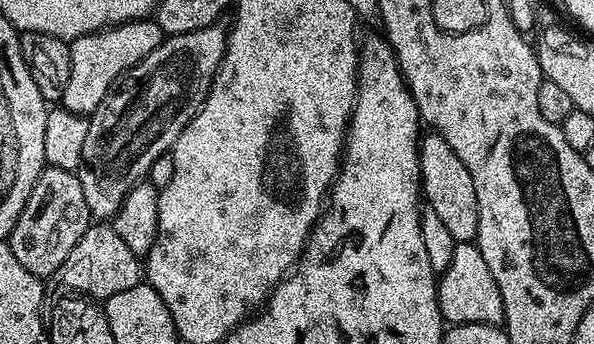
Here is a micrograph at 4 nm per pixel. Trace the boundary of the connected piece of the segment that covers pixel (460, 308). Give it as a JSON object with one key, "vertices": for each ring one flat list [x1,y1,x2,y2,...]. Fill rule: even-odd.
{"vertices":[[474,242,456,243,453,261,449,261,449,269,445,269,438,276,437,286,439,314,448,324,503,323,501,289,497,281,493,281,493,273,489,273,489,265,485,265,485,257,481,257,481,249]]}

